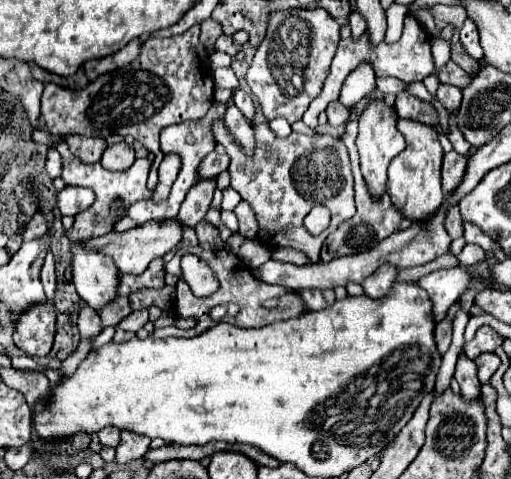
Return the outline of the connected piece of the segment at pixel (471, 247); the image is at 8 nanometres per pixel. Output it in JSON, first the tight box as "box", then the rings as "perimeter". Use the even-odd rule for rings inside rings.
{"box":[457,243,485,266],"perimeter":[[[467,243],[457,258],[460,265],[471,266],[485,260],[485,251],[476,244]]]}

